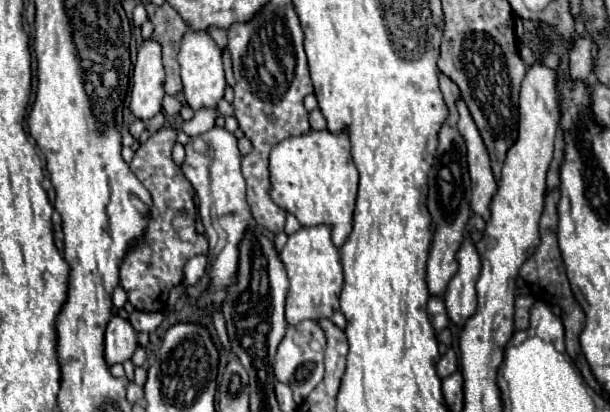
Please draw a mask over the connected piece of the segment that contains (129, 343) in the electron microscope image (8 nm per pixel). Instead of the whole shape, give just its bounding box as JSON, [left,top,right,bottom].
[104,315,136,365]

